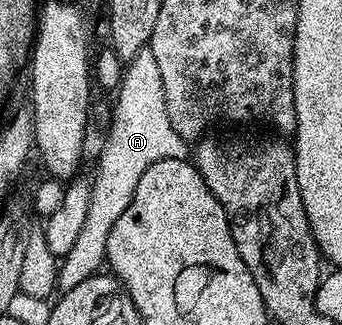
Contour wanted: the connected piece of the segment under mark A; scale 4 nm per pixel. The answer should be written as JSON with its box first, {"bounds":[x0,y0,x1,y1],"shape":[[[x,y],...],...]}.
{"bounds":[57,47,191,291],"shape":[[[146,47],[125,65],[121,85],[115,90],[117,102],[113,105],[113,130],[97,157],[97,174],[92,174],[91,203],[87,203],[87,219],[83,222],[83,231],[78,235],[71,251],[60,262],[57,271],[57,289],[64,291],[79,287],[83,279],[92,277],[106,264],[107,235],[115,227],[115,219],[127,211],[127,203],[143,179],[143,171],[151,163],[163,159],[186,160],[191,153],[190,142],[184,141],[171,127],[167,119],[167,99],[163,99],[163,79],[159,75],[159,66],[155,64],[155,55]]]}

